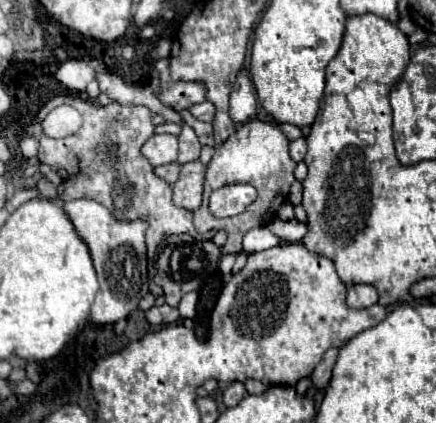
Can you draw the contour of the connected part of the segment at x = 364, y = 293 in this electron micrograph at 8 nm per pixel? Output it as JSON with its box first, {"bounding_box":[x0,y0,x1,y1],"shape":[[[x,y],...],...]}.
{"bounding_box":[348,284,378,308],"shape":[[[354,284],[348,288],[348,306],[350,308],[368,308],[378,302],[378,290],[368,284]]]}

